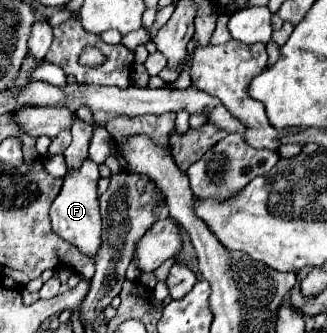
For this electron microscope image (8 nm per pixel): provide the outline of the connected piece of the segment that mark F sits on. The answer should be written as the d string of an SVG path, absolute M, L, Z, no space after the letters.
M85 160L83 166L65 176L59 196L51 206L51 224L53 230L67 242L75 244L85 256L95 258L97 248L101 246L101 216L99 216L99 196L97 196L99 170L93 160Z

